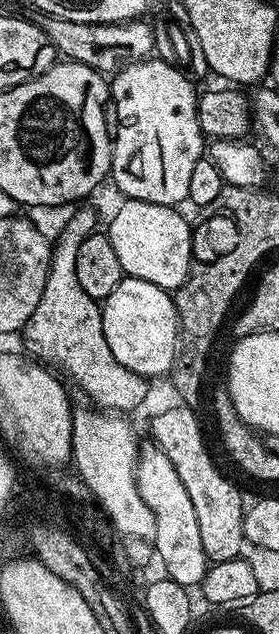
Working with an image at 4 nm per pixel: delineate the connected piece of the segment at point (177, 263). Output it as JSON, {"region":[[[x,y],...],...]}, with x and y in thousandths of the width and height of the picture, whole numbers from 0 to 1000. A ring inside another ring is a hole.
{"region":[[[452,314],[394,345],[387,369],[441,435],[502,443],[545,443],[613,462],[681,434],[688,413],[688,358],[634,325],[559,323],[498,314]]]}

